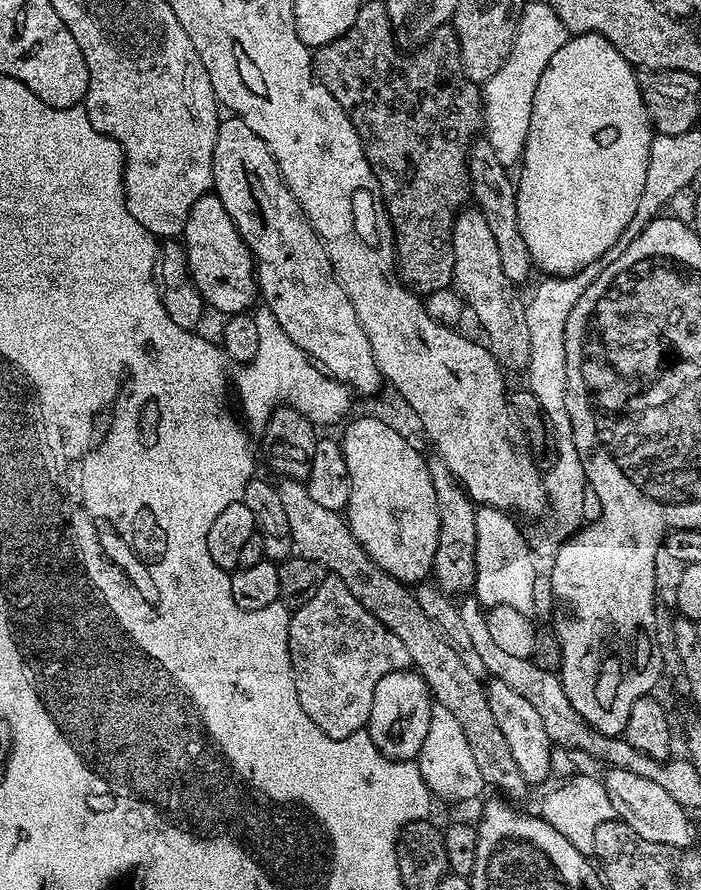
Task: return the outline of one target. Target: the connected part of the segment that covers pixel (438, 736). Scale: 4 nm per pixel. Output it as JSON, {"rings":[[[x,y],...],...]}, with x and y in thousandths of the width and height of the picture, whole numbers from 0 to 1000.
{"rings":[[[622,791],[613,807],[613,820],[608,820],[608,834],[596,851],[599,869],[618,896],[633,899],[673,899],[693,882],[688,869],[676,857],[676,847],[659,825],[659,816],[648,808],[648,802],[636,793]]]}

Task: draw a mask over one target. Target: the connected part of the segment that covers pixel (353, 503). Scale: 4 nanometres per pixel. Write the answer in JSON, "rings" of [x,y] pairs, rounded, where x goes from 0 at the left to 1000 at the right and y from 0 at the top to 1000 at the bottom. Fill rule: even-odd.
{"rings":[[[514,467],[509,472],[501,472],[489,478],[491,491],[482,494],[485,504],[491,507],[499,542],[494,583],[516,618],[522,618],[522,622],[541,638],[551,640],[551,645],[563,652],[593,658],[612,651],[619,622],[625,618],[625,564],[611,517],[568,482],[558,481],[551,473],[536,467]]]}

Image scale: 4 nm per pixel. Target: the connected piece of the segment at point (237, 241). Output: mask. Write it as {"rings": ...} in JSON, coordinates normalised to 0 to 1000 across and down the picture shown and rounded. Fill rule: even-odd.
{"rings":[[[307,218],[282,222],[282,227],[271,231],[260,273],[277,321],[282,321],[285,333],[298,347],[310,346],[318,353],[332,353],[352,352],[361,345],[359,336],[367,336],[368,325],[359,283]]]}

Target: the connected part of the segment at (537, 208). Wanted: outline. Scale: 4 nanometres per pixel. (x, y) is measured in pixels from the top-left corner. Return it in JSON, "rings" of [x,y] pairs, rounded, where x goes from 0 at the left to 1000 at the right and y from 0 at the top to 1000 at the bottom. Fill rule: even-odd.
{"rings":[[[846,36],[812,39],[807,52],[802,52],[802,56],[796,56],[796,61],[790,61],[790,65],[785,65],[773,88],[767,88],[767,101],[762,101],[762,124],[756,128],[756,151],[750,155],[748,179],[739,189],[739,194],[742,193],[742,202],[739,198],[736,207],[739,258],[756,281],[760,298],[769,304],[772,301],[782,310],[816,310],[825,303],[830,303],[862,289],[864,281],[870,281],[870,276],[876,276],[876,272],[882,270],[887,258],[893,258],[899,245],[904,245],[904,240],[910,236],[910,222],[916,222],[916,213],[922,209],[922,187],[927,182],[927,164],[932,152],[930,137],[924,134],[924,125],[913,104],[909,78],[896,72],[893,65],[887,65],[887,61],[882,61],[882,56],[876,56],[876,52],[870,52],[870,47],[864,47],[864,43]]]}

